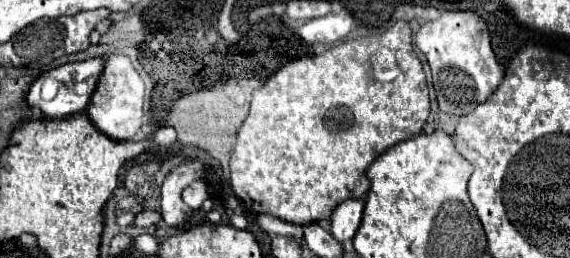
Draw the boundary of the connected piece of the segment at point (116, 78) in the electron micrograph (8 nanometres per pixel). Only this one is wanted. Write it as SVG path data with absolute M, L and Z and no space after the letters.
M108 55L104 73L100 75L100 81L90 97L86 113L102 133L106 133L112 139L128 141L142 127L142 99L144 99L144 81L134 71L130 59L124 55Z

